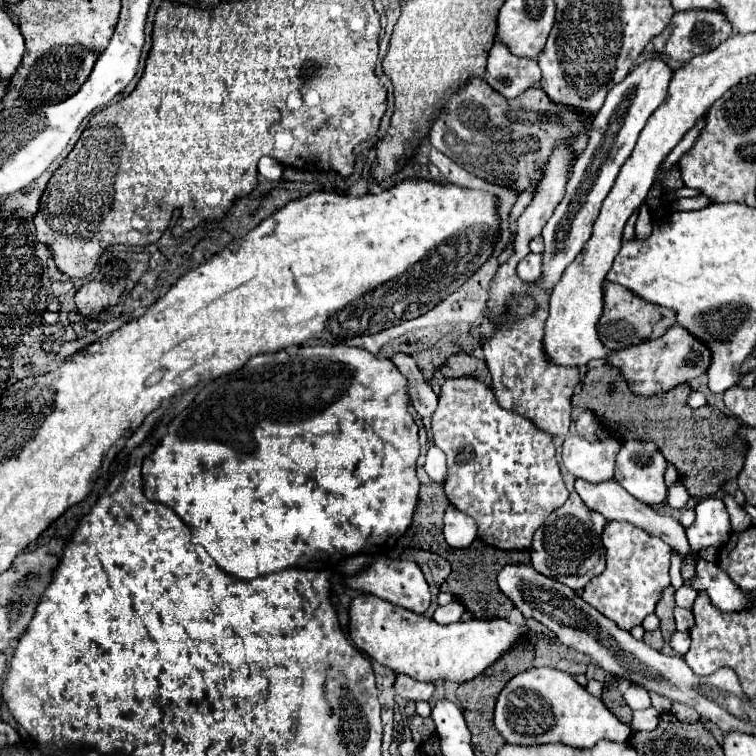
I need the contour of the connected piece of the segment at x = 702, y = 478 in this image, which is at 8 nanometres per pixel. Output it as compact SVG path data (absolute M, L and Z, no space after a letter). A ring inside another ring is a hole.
M604 365L586 373L584 387L572 397L572 405L590 409L602 423L614 423L614 439L620 443L628 439L654 441L662 449L664 457L682 475L690 495L696 499L704 499L724 487L724 477L720 477L718 473L724 473L732 465L742 465L742 459L738 455L724 453L724 449L718 447L724 437L740 429L740 423L732 415L720 413L712 407L688 407L684 403L688 393L690 387L686 383L680 383L678 387L672 387L662 395L650 395L642 399L640 395L634 395L630 391L626 379L620 375L618 369ZM608 381L616 381L614 393L608 393Z

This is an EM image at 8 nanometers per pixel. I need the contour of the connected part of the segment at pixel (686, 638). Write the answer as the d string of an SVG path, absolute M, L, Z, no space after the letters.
M676 631L672 636L669 645L673 650L684 656L691 645L689 633Z

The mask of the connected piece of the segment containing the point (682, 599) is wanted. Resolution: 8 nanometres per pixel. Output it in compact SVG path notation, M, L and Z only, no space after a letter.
M680 587L678 591L676 591L676 595L674 595L674 599L676 599L676 605L678 607L684 607L684 609L692 609L692 605L694 605L694 599L696 599L696 591L692 589L692 587Z

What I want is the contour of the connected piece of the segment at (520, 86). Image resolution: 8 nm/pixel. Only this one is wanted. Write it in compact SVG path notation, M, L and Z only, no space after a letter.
M498 41L490 49L484 79L494 91L504 95L506 99L514 99L526 89L538 85L540 75L542 71L536 59L518 57L504 43Z

